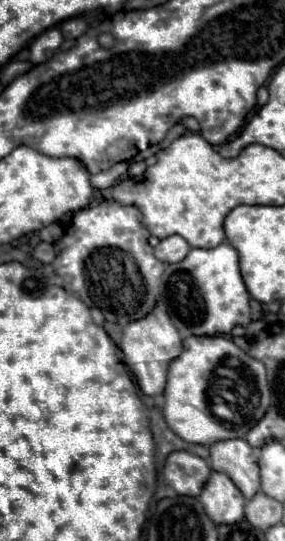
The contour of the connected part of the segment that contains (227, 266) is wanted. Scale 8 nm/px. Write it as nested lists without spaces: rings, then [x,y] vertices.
[[[229,243],[215,249],[191,249],[181,263],[167,265],[167,273],[167,311],[181,337],[229,335],[233,327],[251,323],[251,297],[239,273],[239,255]]]

